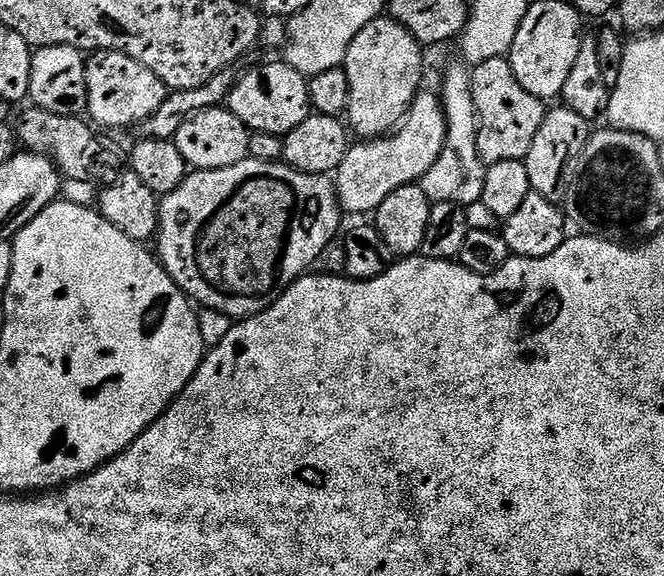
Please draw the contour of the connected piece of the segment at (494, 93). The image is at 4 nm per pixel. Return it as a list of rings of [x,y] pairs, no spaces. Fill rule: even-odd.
[[[502,56],[494,58],[490,62],[482,62],[471,69],[472,73],[472,97],[476,107],[476,145],[478,154],[484,159],[485,165],[492,165],[498,162],[507,162],[510,159],[524,160],[526,154],[530,154],[530,145],[534,142],[534,134],[538,134],[538,126],[542,126],[544,113],[546,111],[545,101],[534,98],[514,78],[512,63]]]

